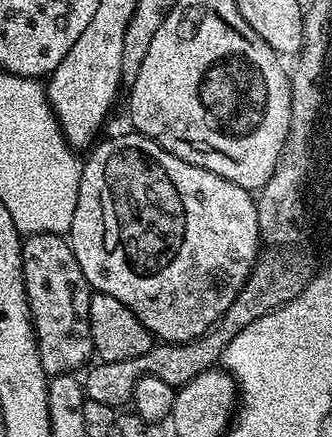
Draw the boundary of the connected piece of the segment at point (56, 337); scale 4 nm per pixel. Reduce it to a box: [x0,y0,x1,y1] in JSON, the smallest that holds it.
[22,234,94,377]

